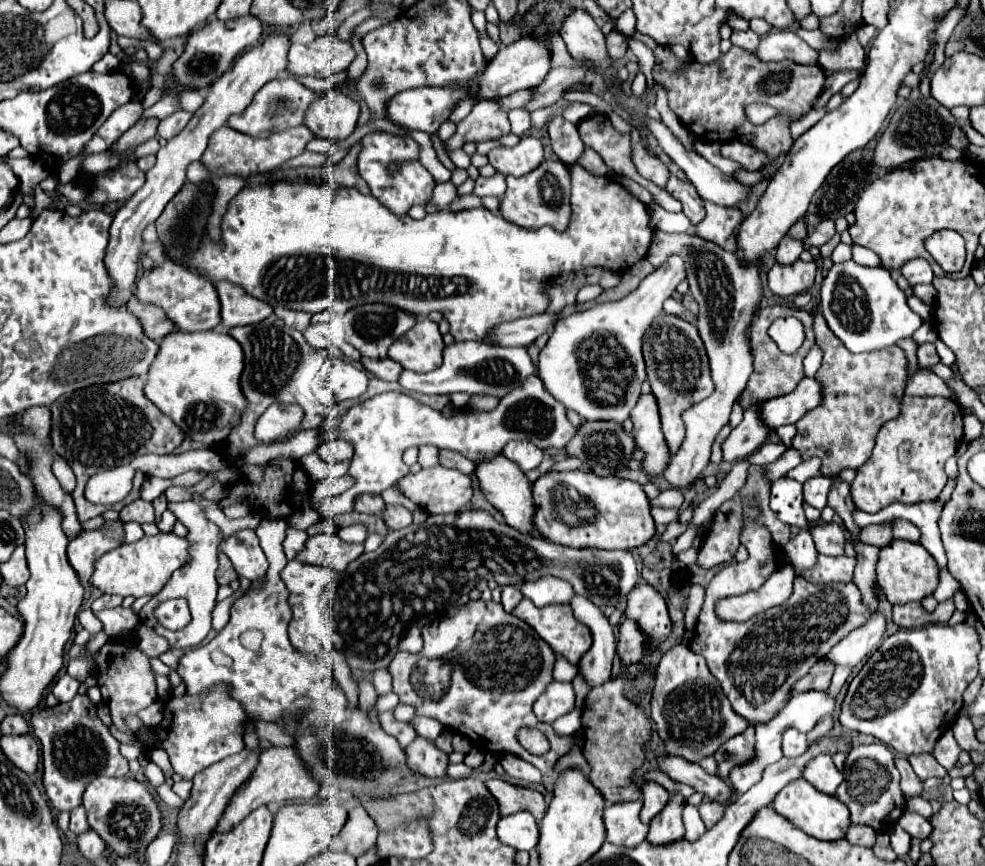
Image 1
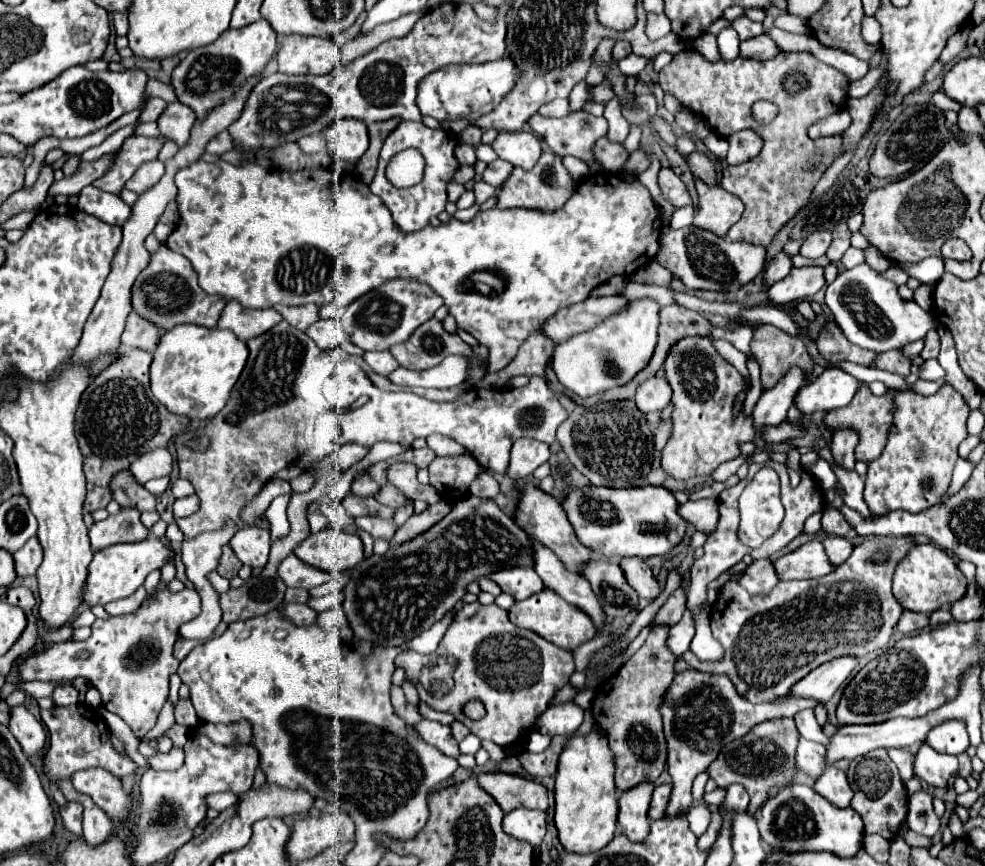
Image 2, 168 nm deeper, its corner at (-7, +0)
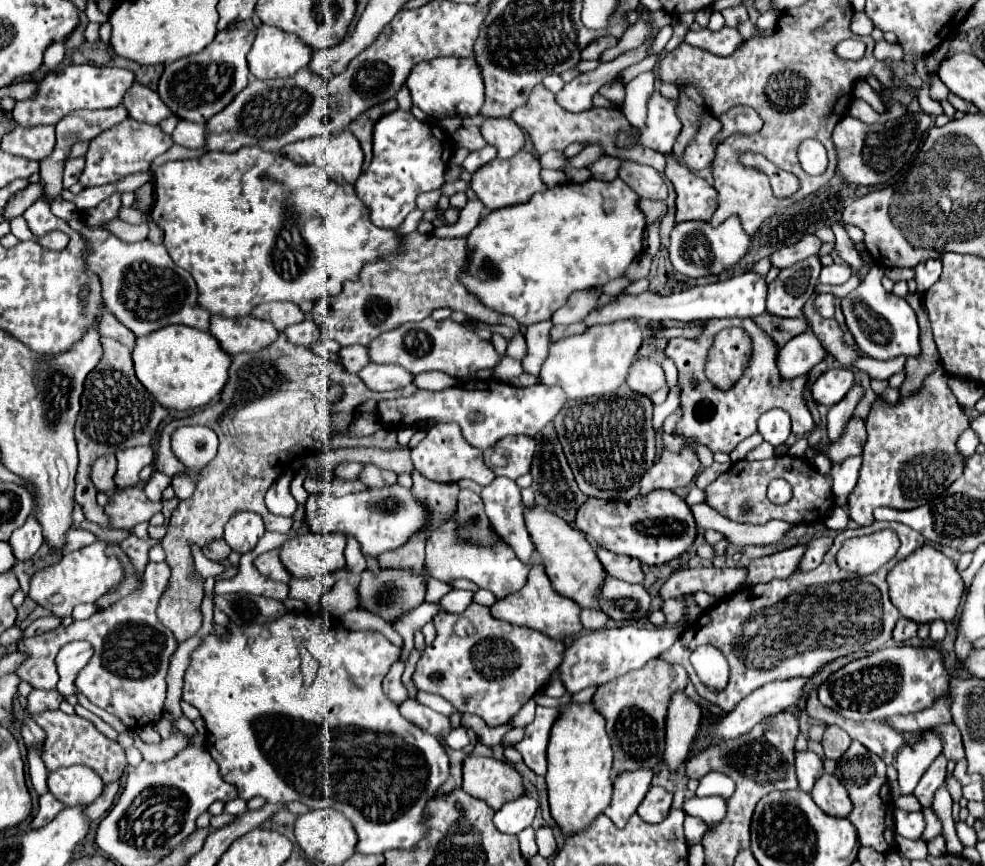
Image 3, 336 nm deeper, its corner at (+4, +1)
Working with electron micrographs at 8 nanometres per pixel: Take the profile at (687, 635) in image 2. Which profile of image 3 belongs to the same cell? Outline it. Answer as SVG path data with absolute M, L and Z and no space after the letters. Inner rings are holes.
M679 623L671 629L663 629L663 627L639 629L639 627L623 625L615 629L599 629L581 635L573 641L571 647L565 649L565 657L559 667L561 681L567 687L567 693L571 695L587 687L599 687L603 683L609 683L633 669L641 669L647 661L661 657L661 653L671 649L671 645L681 637L683 631L685 631L685 623Z

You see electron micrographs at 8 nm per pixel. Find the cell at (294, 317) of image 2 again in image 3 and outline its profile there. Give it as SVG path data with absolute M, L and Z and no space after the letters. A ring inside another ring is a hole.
M281 301L261 303L261 305L257 305L257 309L253 309L251 315L271 321L275 325L275 329L279 329L279 331L287 329L293 323L301 323L305 319L305 315L301 313L299 305L295 305L295 303L281 303Z

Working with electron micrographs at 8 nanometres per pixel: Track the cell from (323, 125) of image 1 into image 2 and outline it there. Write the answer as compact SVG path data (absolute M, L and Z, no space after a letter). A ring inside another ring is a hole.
M338 120L326 128L328 150L336 164L356 164L368 150L368 130L360 120Z

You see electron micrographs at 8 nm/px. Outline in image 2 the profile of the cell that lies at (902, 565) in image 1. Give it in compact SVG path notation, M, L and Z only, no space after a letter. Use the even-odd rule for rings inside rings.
M918 544L896 566L892 594L904 610L932 614L934 610L960 600L966 594L966 586L968 586L968 582L966 582L964 574L958 570L956 560L948 552L944 552L942 548L938 548L934 544Z

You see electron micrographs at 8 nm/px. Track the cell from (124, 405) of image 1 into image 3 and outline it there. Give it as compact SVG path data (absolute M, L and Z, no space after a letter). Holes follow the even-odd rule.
M101 337L105 355L101 363L87 375L81 395L81 411L75 423L75 439L79 445L79 469L75 477L75 501L81 505L85 519L97 525L105 525L103 507L95 501L95 485L91 483L91 465L103 455L113 455L127 447L151 445L161 421L167 417L167 409L161 407L153 395L135 377L131 349L115 339Z

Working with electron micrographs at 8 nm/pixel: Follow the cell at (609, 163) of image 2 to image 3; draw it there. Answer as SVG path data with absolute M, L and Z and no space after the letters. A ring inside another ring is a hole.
M549 151L549 153L537 155L537 157L539 157L539 161L541 161L543 167L549 167L549 169L561 169L561 171L565 171L567 161L569 161L561 151Z

